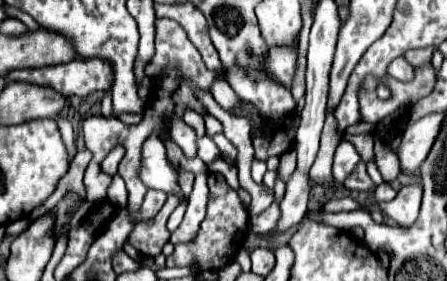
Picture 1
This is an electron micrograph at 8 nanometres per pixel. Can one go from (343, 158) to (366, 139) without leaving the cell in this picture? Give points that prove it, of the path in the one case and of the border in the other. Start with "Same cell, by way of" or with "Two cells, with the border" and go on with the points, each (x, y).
Two cells, with the border (344, 139), (353, 143), (353, 146), (355, 146), (355, 148), (357, 149), (359, 156), (361, 156), (361, 161)

